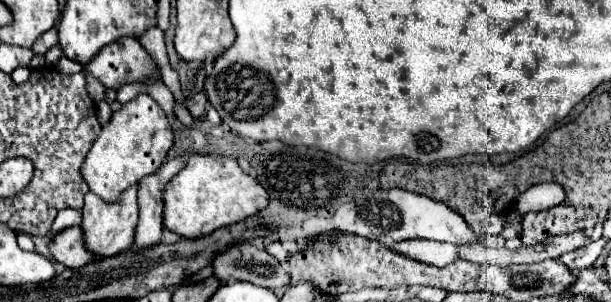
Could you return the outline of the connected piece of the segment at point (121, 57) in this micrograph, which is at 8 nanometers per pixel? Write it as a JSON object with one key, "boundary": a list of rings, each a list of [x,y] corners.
{"boundary":[[[124,37],[118,43],[106,45],[88,65],[84,65],[84,69],[100,79],[108,89],[158,77],[148,51],[136,39]]]}

